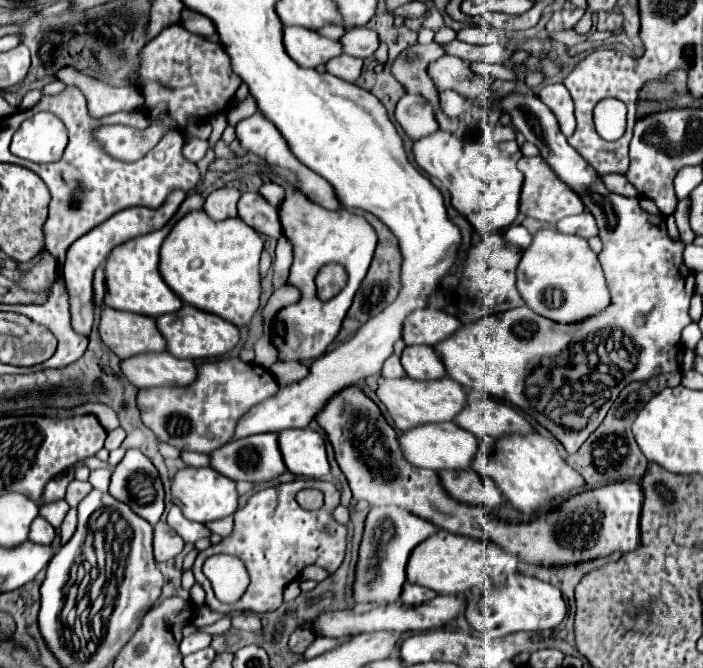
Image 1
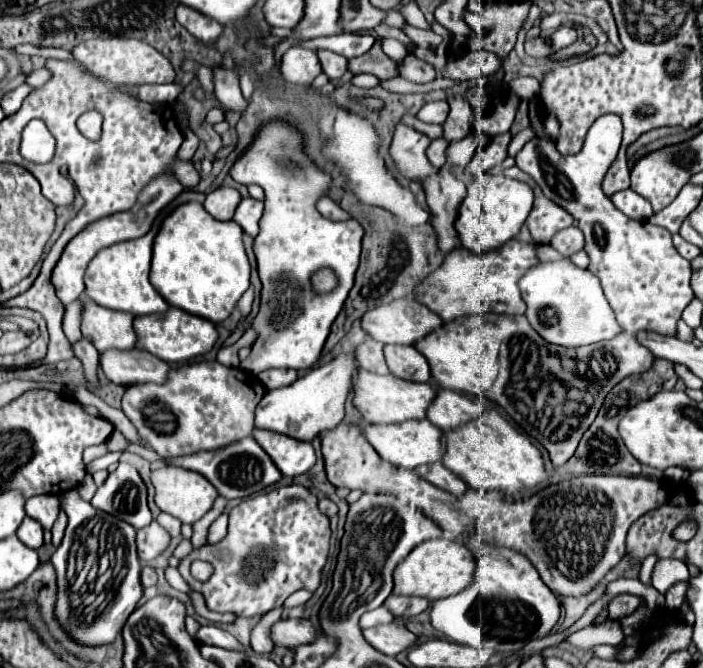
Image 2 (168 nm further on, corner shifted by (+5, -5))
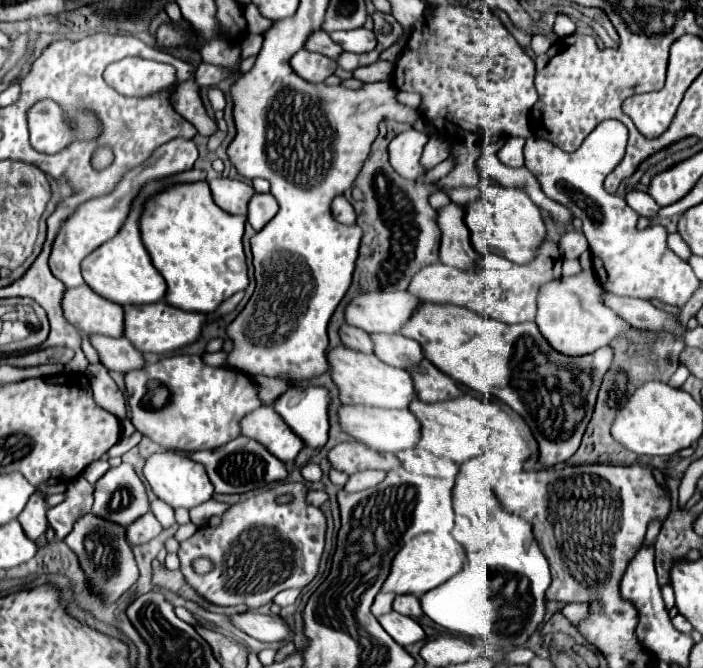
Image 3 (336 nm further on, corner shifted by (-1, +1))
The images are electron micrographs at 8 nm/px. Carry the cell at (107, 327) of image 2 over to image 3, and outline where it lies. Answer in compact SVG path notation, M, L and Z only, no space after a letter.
M88 285L66 289L62 297L64 319L82 333L122 337L124 311L120 305L96 295Z

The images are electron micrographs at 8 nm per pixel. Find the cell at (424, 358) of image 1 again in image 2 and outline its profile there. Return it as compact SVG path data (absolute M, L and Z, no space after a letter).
M386 345L384 357L392 375L406 381L418 381L418 383L430 381L430 365L426 357L418 353L416 347Z

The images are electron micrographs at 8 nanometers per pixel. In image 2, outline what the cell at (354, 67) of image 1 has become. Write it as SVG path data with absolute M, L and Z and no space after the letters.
M318 51L322 71L328 75L330 81L342 79L342 75L348 71L348 59L342 55L334 55L332 51Z

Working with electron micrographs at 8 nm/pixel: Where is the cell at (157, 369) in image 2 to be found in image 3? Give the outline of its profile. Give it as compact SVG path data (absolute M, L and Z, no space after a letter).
M88 335L92 347L98 351L100 363L108 371L120 371L128 373L134 369L142 369L144 359L142 353L136 351L136 347L128 345L124 337L104 337L104 335Z

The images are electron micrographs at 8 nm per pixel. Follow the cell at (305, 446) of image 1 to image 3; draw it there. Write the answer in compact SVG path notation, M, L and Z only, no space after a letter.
M258 407L240 421L240 433L262 443L280 461L292 461L304 443L290 431L284 419L272 407Z

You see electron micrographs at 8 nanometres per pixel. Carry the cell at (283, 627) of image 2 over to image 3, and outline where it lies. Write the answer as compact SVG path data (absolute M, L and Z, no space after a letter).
M254 611L234 613L230 615L230 623L242 633L258 639L258 641L282 641L288 637L290 629L280 617L260 615Z

